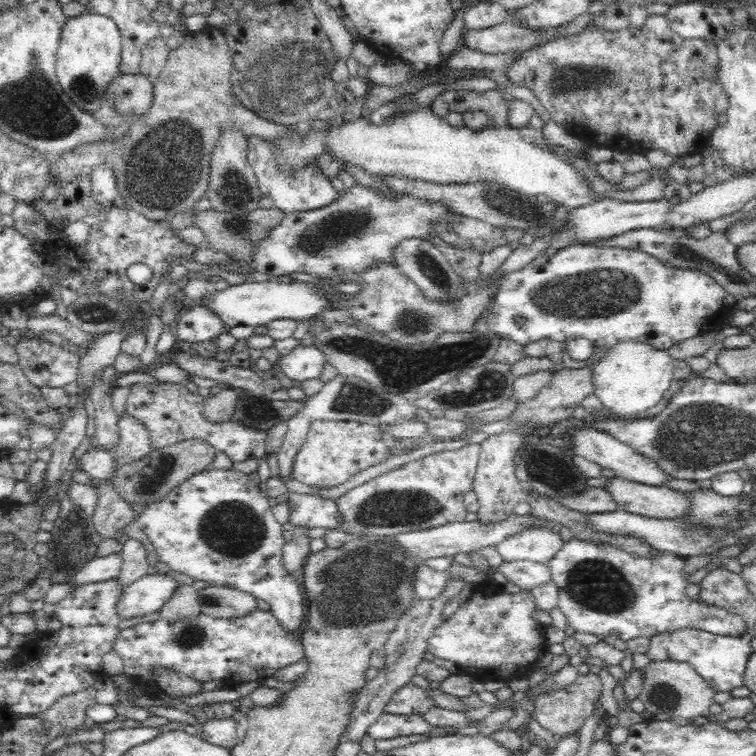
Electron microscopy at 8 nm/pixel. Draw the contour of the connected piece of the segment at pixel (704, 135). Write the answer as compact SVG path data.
M649 14L645 22L639 26L620 30L608 30L598 27L595 23L587 24L578 34L560 35L550 41L540 43L528 50L523 50L516 58L504 68L506 79L510 84L530 89L542 106L550 113L551 120L558 126L566 128L569 134L583 139L593 146L606 147L616 155L626 157L632 153L643 153L653 149L660 149L674 158L700 154L709 145L712 132L720 126L718 116L726 116L730 107L730 98L725 89L717 82L720 57L716 40L703 38L684 38L670 27L670 19L666 15Z

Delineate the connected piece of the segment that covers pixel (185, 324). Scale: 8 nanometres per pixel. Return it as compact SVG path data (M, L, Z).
M197 301L184 308L177 321L175 337L186 342L214 341L219 334L227 330L223 320L212 314L205 306L197 304Z

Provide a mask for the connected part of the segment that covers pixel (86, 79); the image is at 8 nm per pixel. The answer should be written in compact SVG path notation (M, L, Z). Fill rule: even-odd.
M86 9L80 16L66 20L60 34L55 71L62 91L80 111L94 115L107 100L107 89L121 74L121 54L121 34L111 18L90 14Z

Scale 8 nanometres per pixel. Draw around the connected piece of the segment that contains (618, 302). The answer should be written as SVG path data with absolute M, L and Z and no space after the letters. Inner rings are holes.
M576 243L559 248L551 256L542 254L520 270L506 273L487 318L487 326L497 336L516 339L522 346L538 339L566 343L574 338L588 338L594 345L594 353L585 362L593 366L620 342L633 340L658 350L668 350L676 342L704 331L718 330L737 301L737 297L728 296L725 288L708 275L690 269L669 268L665 262L641 250ZM516 314L526 317L523 326L515 325L512 321Z

